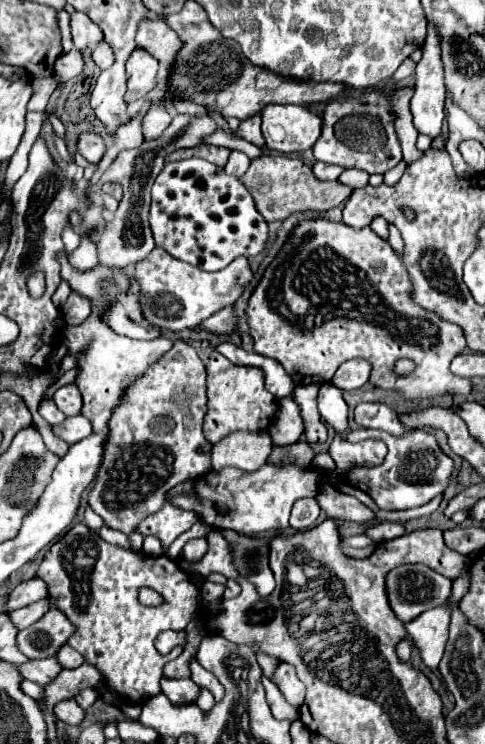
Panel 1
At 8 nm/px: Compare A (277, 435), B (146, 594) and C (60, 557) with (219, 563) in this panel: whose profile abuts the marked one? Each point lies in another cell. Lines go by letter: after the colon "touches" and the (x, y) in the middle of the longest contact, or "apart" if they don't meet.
A: apart
B: apart
C: touches (183, 568)

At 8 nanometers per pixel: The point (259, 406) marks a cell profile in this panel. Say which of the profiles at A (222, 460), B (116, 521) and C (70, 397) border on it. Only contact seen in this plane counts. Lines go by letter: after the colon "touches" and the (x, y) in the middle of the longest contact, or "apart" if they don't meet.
A: touches (239, 430)
B: touches (206, 408)
C: apart

